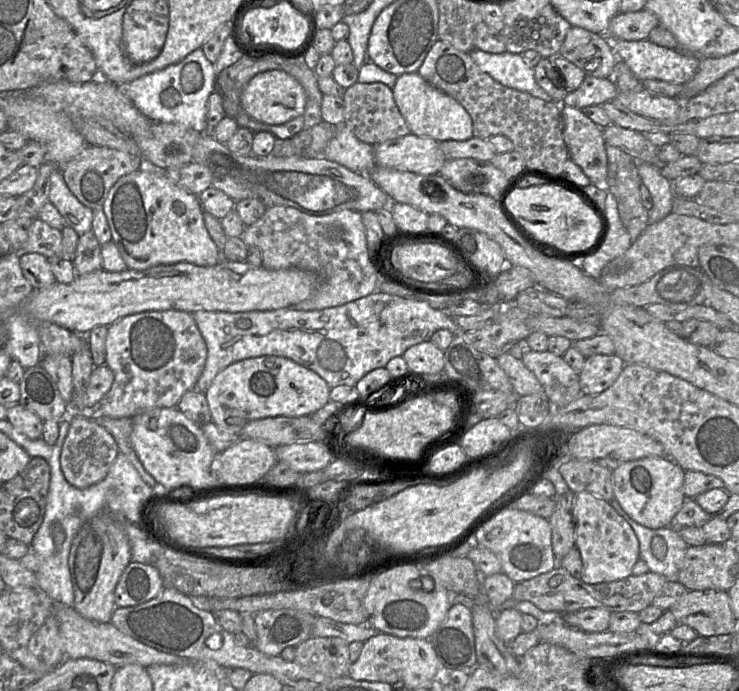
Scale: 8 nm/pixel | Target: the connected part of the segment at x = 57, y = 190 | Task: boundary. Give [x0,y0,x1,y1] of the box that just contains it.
[48,170,94,237]

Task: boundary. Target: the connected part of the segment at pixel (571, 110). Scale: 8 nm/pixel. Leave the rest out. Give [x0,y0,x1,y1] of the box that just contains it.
[561,104,608,185]

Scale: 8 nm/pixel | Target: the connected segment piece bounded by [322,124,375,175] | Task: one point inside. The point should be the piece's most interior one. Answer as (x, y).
(345, 148)

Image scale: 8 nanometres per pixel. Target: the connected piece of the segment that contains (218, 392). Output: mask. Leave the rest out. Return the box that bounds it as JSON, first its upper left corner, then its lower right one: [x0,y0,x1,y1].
[204,355,330,429]

